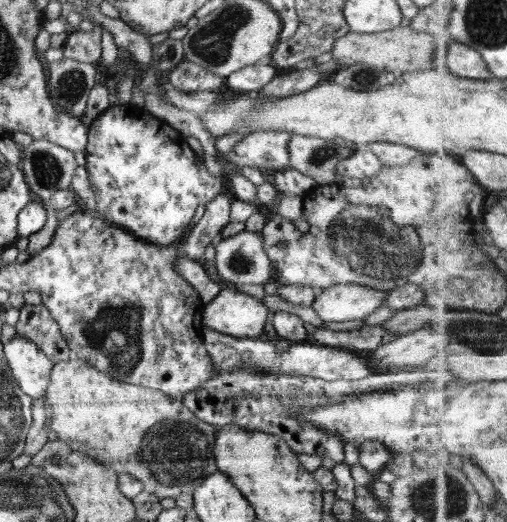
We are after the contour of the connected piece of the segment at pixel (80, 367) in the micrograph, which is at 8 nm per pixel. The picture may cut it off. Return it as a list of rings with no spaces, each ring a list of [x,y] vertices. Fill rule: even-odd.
[[[72,355],[67,361],[58,363],[51,370],[50,383],[46,387],[45,405],[50,405],[52,408],[52,415],[49,419],[50,429],[58,435],[58,440],[70,445],[74,451],[80,451],[84,455],[88,455],[94,461],[106,465],[118,473],[128,473],[132,477],[136,477],[138,481],[142,481],[143,490],[148,493],[153,493],[161,499],[165,497],[178,497],[180,493],[194,493],[194,489],[212,473],[219,471],[216,466],[216,460],[214,459],[214,443],[217,437],[217,427],[204,421],[197,419],[185,405],[182,400],[176,400],[170,397],[164,392],[139,385],[132,385],[130,383],[122,383],[122,381],[116,381],[106,373],[98,372],[94,370],[87,362],[82,362],[78,357]]]

